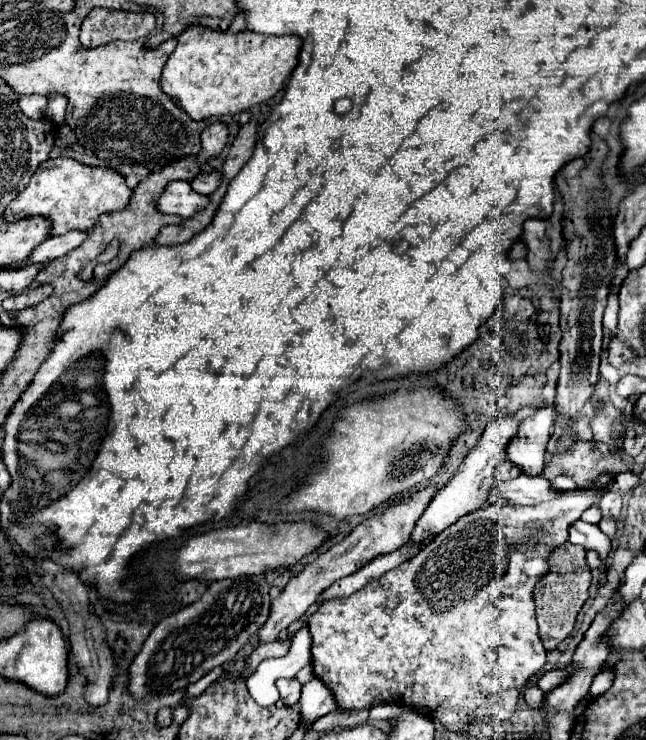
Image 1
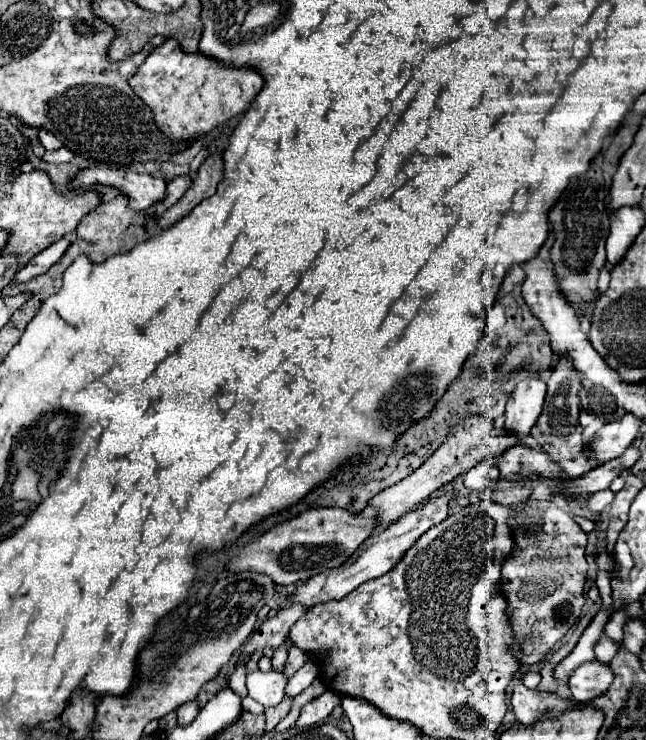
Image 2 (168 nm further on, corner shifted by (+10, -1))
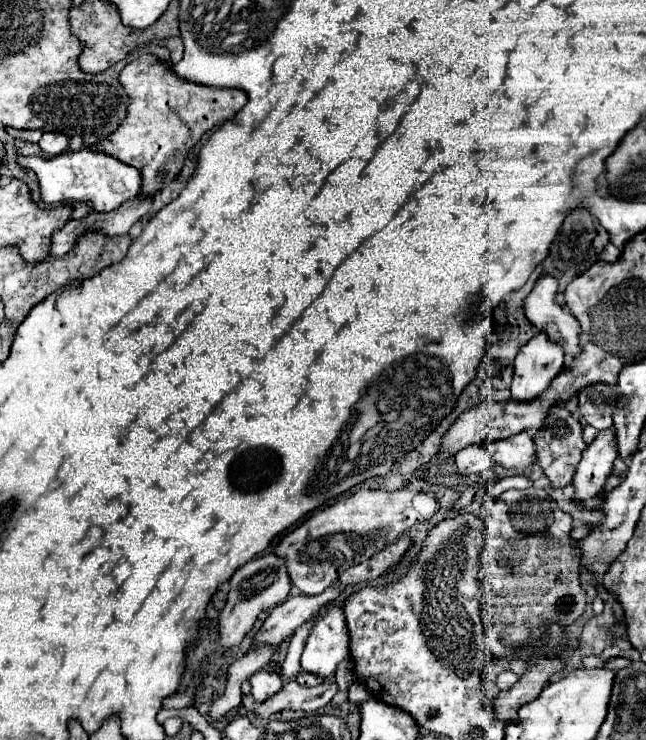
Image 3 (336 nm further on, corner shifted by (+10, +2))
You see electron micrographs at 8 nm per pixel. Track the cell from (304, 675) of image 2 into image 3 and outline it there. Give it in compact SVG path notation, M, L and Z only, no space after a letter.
M335 676L324 681L313 688L303 688L295 680L287 684L287 688L279 690L275 696L265 700L257 710L255 718L269 718L275 712L293 708L293 710L305 710L305 712L315 712L326 706L338 692L338 685Z

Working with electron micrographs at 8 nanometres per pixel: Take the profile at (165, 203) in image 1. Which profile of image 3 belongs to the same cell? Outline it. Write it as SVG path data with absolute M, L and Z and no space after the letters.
M81 148L79 152L63 152L53 158L17 154L17 164L29 172L35 172L41 200L49 206L71 204L79 200L79 202L93 204L93 212L109 212L121 206L125 200L135 198L141 184L141 174L135 168L117 162L107 154L99 154L87 148Z

